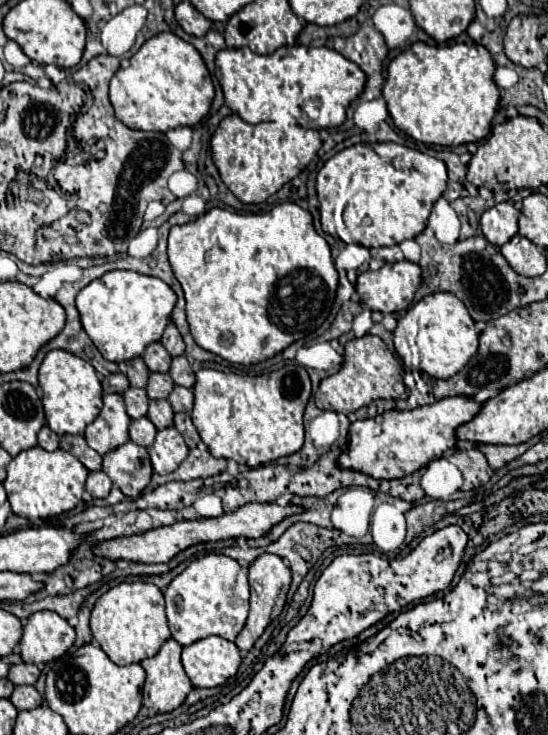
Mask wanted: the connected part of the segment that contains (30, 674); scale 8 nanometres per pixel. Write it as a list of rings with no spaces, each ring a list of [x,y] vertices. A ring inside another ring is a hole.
[[[20,663],[20,665],[12,665],[10,667],[10,673],[8,673],[8,679],[14,683],[14,685],[34,685],[40,677],[40,671],[36,665],[30,665],[30,663]]]

